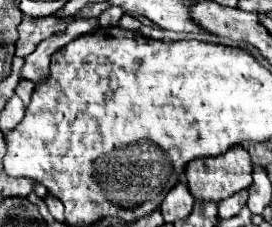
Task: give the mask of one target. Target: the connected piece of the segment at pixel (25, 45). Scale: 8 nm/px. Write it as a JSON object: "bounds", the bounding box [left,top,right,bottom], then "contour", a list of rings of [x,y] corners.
{"bounds":[16,17,66,57],"contour":[[[24,17],[22,23],[18,25],[18,45],[16,45],[16,55],[18,57],[26,57],[34,51],[34,47],[52,37],[54,33],[60,33],[66,27],[66,23],[58,17],[42,17],[42,19],[32,19],[32,17]]]}

